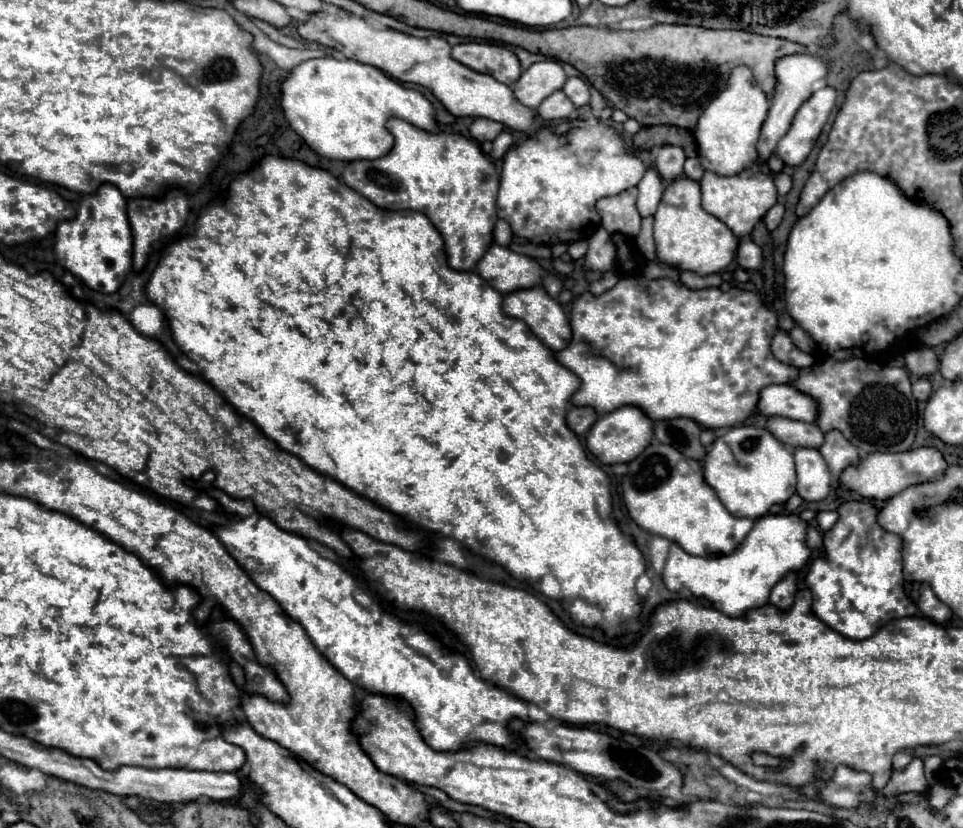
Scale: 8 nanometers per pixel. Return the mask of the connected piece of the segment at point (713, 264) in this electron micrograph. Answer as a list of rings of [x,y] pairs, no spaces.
[[[676,178],[666,190],[654,214],[654,242],[656,262],[676,264],[678,270],[690,270],[700,276],[722,272],[732,260],[738,248],[738,238],[732,230],[716,220],[716,216],[704,212],[700,206],[700,184],[690,178]]]

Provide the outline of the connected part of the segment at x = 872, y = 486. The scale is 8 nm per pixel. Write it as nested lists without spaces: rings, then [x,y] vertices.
[[[918,448],[918,450],[908,450],[908,452],[898,452],[898,454],[876,452],[876,454],[870,454],[868,458],[864,458],[858,466],[850,466],[842,474],[840,480],[842,480],[842,486],[858,492],[860,496],[864,496],[868,500],[888,500],[896,492],[904,490],[906,486],[920,484],[924,480],[942,476],[944,470],[946,470],[946,460],[942,458],[942,454],[936,448]]]

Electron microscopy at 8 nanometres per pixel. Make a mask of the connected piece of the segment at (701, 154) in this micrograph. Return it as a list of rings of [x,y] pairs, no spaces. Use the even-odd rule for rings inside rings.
[[[732,68],[726,86],[720,94],[706,106],[698,118],[694,136],[698,142],[698,158],[704,170],[716,172],[720,176],[734,176],[748,166],[758,162],[756,144],[760,138],[760,128],[768,114],[768,96],[756,84],[750,68]]]

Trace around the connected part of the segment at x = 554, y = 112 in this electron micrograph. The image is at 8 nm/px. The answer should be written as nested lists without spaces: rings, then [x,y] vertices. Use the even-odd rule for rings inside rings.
[[[562,90],[550,94],[540,106],[538,106],[538,116],[546,122],[554,122],[554,120],[562,120],[562,118],[570,118],[572,112],[576,110],[576,106],[568,100],[568,96],[564,96]]]

